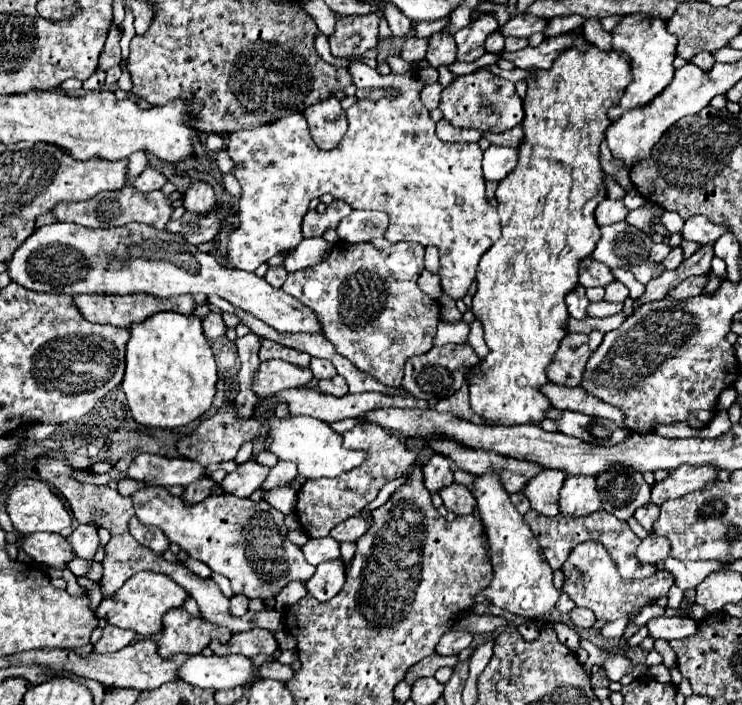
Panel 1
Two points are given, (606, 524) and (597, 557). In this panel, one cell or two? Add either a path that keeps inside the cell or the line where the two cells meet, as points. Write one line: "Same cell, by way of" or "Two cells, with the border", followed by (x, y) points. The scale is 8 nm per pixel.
Two cells, with the border (564, 567), (564, 563), (575, 546), (588, 541), (601, 542), (615, 561), (621, 578), (629, 581)

